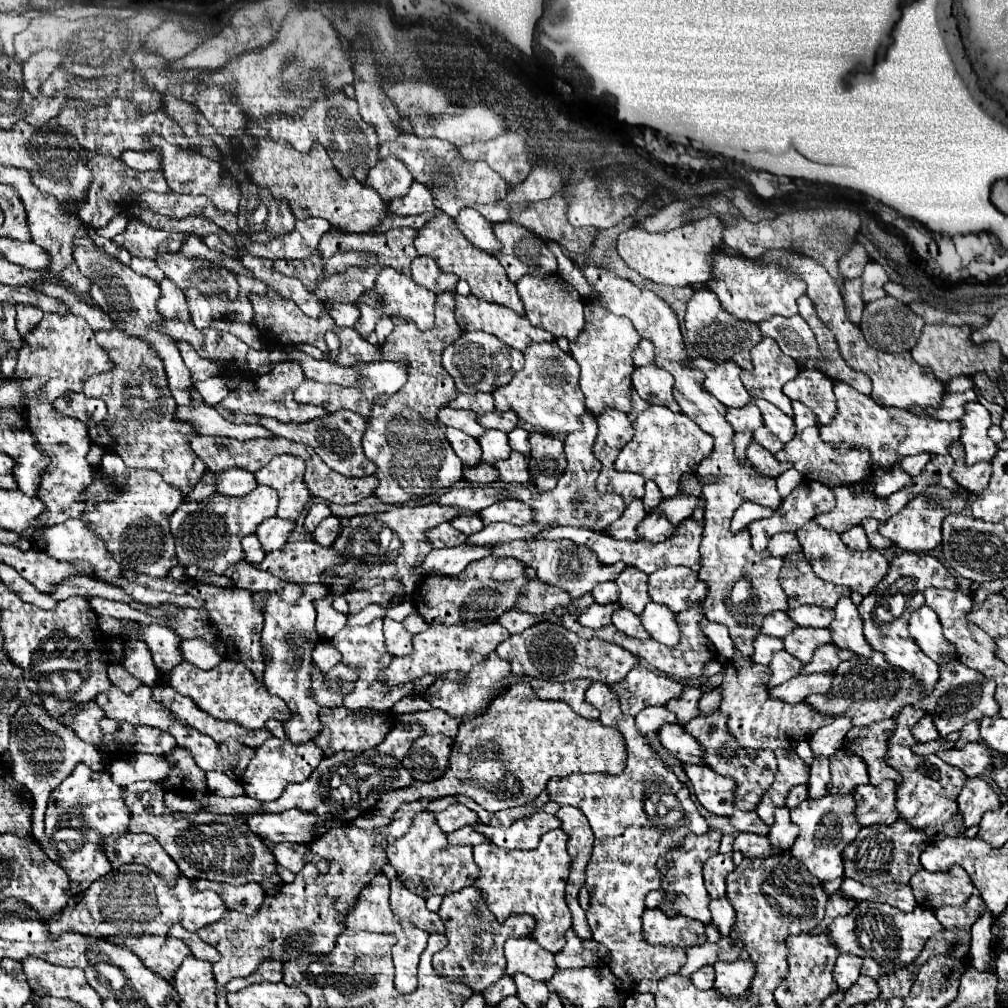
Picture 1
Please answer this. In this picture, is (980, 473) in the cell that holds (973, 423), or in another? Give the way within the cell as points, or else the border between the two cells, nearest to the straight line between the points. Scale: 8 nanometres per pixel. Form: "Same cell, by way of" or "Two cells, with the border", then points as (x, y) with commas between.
Two cells, with the border (960, 440), (965, 449), (965, 462), (968, 467), (972, 467), (972, 465), (975, 465), (980, 461), (991, 462)

